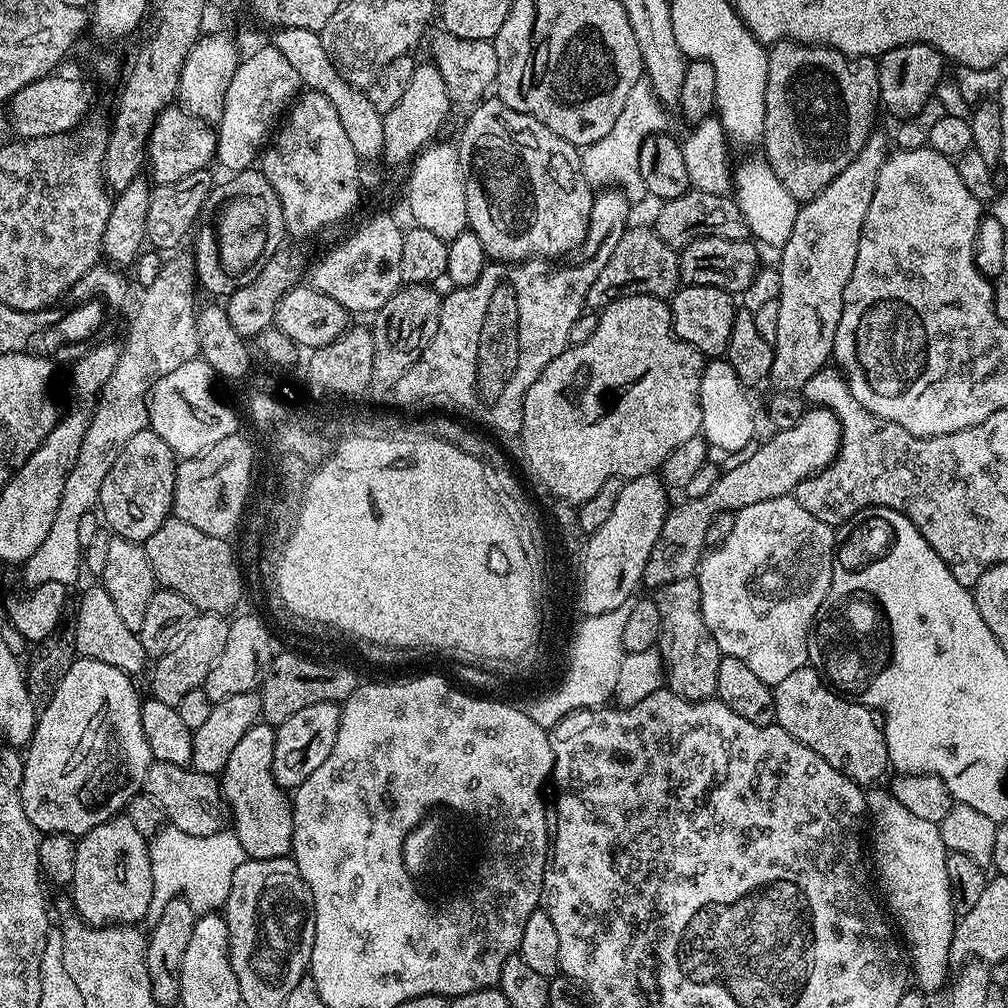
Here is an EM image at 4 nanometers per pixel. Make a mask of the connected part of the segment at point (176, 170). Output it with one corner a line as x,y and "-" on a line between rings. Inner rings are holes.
179,106
166,107
157,114
146,149
146,168
152,171
153,185
178,182
186,178
186,174
208,168
215,159
216,133
208,121
190,115

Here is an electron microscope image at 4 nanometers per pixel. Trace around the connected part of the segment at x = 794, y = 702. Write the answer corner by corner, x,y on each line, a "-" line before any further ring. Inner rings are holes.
805,666
794,670
794,674
789,674
782,678
782,682
775,684
775,723
798,738
798,742
810,746
814,754
826,758
826,762
830,762
834,770
838,770
855,784
875,785
879,781
876,779
890,768
881,721
874,715
873,709
833,690
829,685
828,689
823,684
825,681
821,673
813,668

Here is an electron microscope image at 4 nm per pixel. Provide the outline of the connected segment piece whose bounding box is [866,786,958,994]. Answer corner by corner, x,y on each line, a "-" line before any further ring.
880,786
873,787
867,793
866,808
870,813
870,852
871,855
872,852
876,855
874,872
875,875
876,872
880,875
887,911
906,945
906,956
910,961
910,972
914,977
914,984
916,980
915,987
925,994
933,994
932,992
938,991
944,983
944,987
949,983
948,968
953,967
950,946
958,919
952,905
950,874
946,874
946,858
949,851
945,848
940,837
940,825
934,822
925,822
923,818
917,818
914,814
910,814
910,810
906,810
906,806
902,806
902,802
893,798
891,791
884,789
883,792

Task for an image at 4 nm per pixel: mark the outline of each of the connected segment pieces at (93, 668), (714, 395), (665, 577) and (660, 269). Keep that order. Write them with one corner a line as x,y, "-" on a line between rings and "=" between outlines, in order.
77,658
66,670
54,698
43,705
32,739
23,753
24,777
20,783
22,810
37,833
61,832
73,838
84,836
94,826
102,826
112,816
121,815
128,803
141,795
147,770
153,763
152,751
142,734
142,696
132,685
133,677
118,666
=
712,358
705,363
700,372
699,384
699,402
703,416
701,433
713,449
745,451
753,443
756,424
752,404
745,392
744,385
726,358
=
809,407
804,416
798,418
797,424
771,434
773,436
765,444
757,443
741,464
725,467
718,482
714,482
712,489
702,494
702,498
681,499
681,504
669,511
646,562
642,581
645,589
659,590
670,582
689,579
695,573
706,550
707,527
716,512
737,513
746,506
754,506
754,502
795,493
802,481
832,463
842,443
840,420
828,408
=
625,227
618,246
614,246
614,254
598,270
598,278
594,278
594,286
590,286
587,307
592,310
602,310
607,304
613,304
623,296
659,296
671,297
677,288
681,287
680,258
677,249
666,246
662,238
658,238
655,227
632,228

